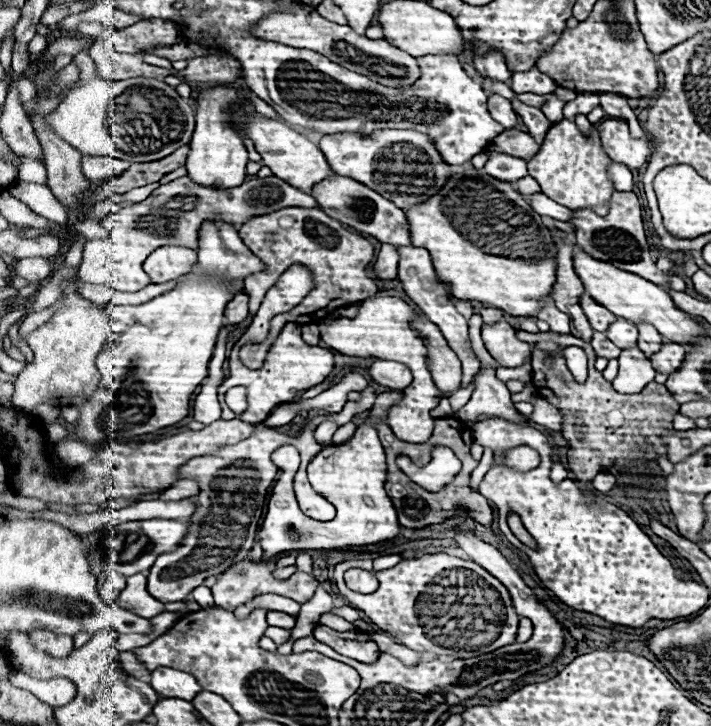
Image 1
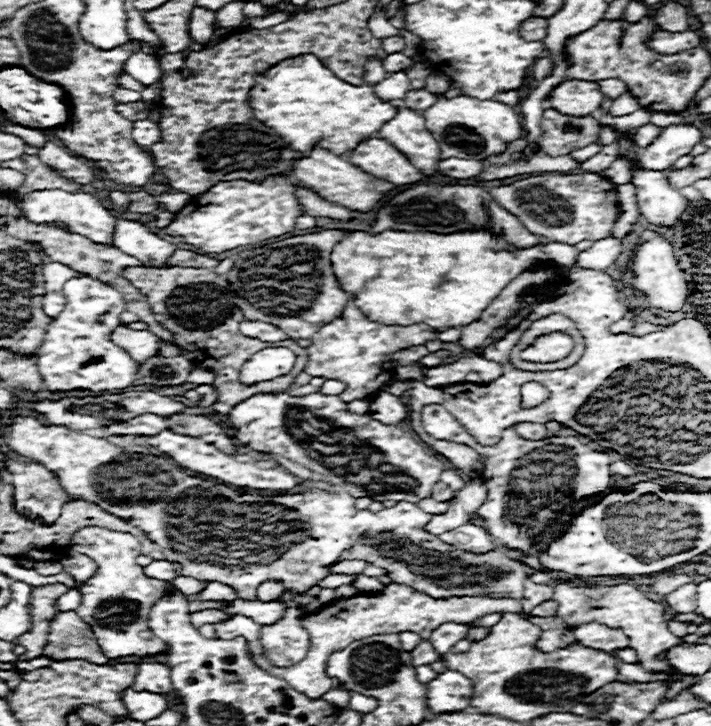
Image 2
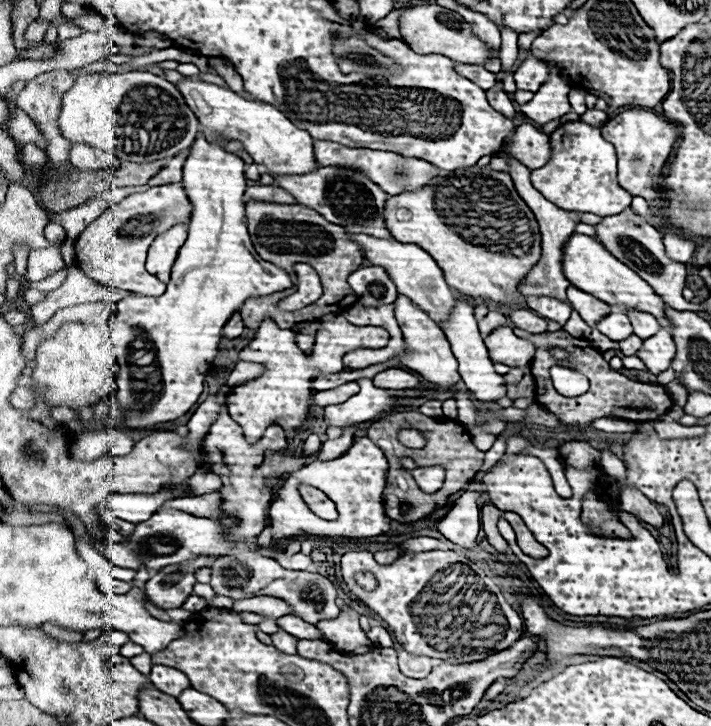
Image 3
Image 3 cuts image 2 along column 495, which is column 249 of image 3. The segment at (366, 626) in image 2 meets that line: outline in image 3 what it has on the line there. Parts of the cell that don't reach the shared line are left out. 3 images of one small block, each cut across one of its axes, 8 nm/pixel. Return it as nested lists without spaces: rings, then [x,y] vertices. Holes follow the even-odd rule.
[[[254,596],[254,598],[244,598],[244,600],[236,600],[234,602],[234,612],[252,612],[252,614],[260,614],[264,616],[262,622],[258,624],[258,628],[266,634],[274,634],[278,630],[276,620],[280,616],[290,614],[290,606],[284,604],[284,600],[278,598],[270,598],[270,596]]]

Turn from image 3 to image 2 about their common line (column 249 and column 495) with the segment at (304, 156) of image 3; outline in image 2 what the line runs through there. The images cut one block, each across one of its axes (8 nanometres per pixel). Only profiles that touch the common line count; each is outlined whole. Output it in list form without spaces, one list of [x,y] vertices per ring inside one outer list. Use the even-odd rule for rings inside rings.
[[[438,96],[436,104],[424,110],[426,128],[436,136],[440,144],[440,158],[448,156],[468,156],[468,160],[484,160],[490,154],[498,154],[508,142],[522,136],[522,124],[514,108],[498,100],[478,100],[472,96],[444,98]]]

